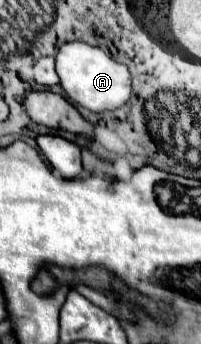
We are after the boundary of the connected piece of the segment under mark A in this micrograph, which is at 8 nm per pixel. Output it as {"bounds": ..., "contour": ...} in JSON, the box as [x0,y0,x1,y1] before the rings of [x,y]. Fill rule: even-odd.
{"bounds":[55,42,131,112],"contour":[[[67,42],[59,48],[55,70],[67,96],[91,112],[105,112],[123,106],[131,96],[131,74],[125,64],[109,58],[101,48],[85,42]]]}

